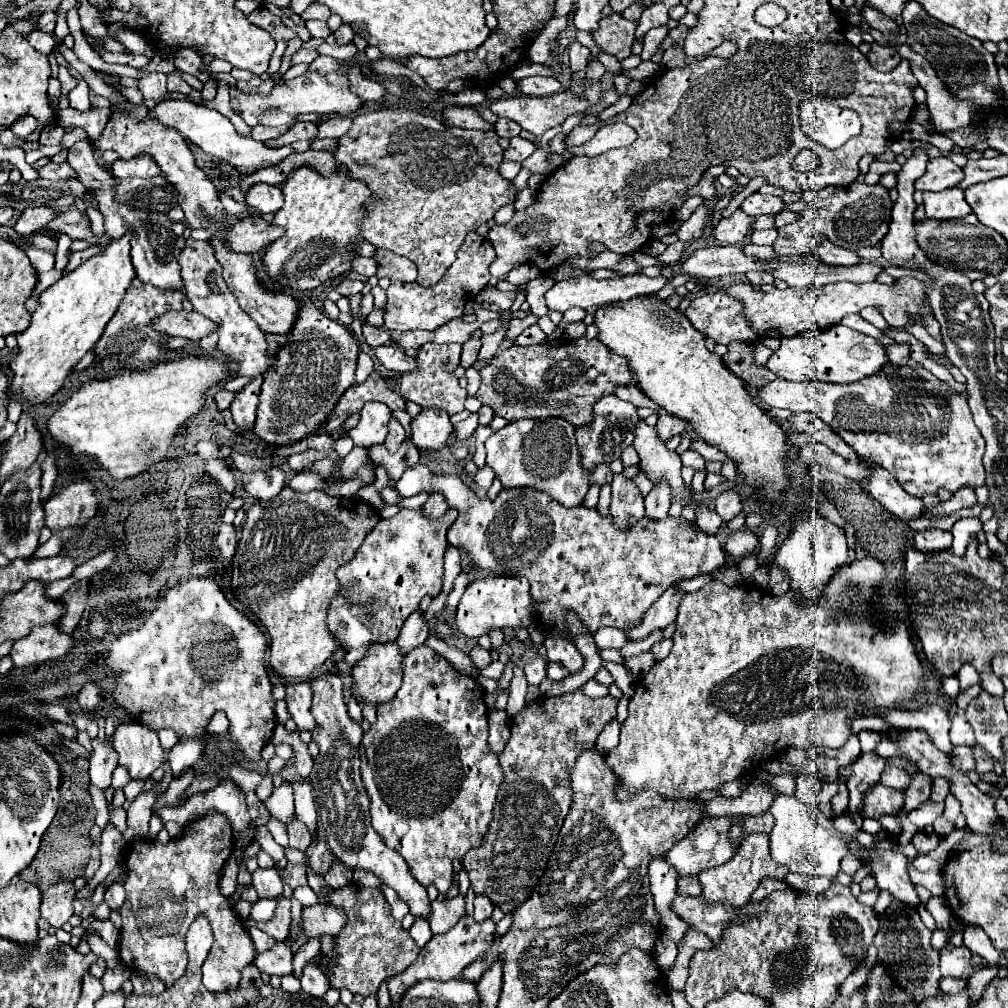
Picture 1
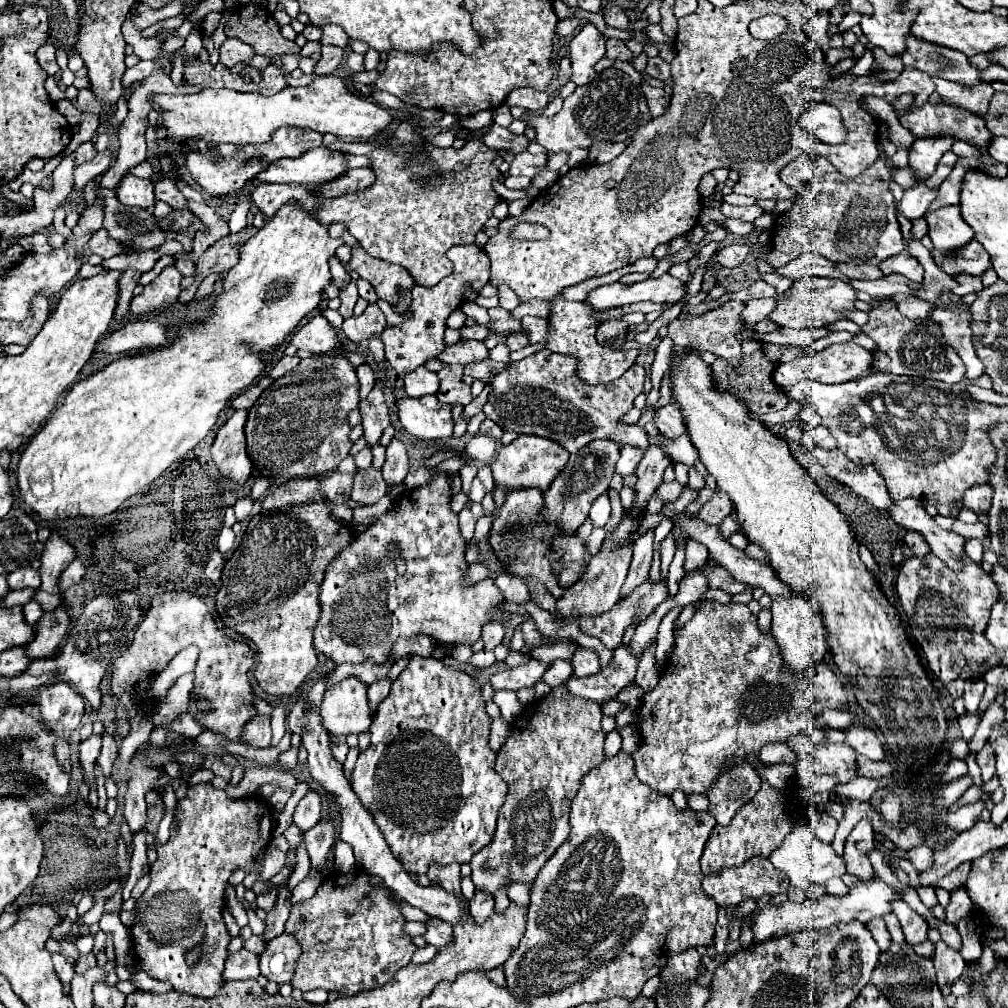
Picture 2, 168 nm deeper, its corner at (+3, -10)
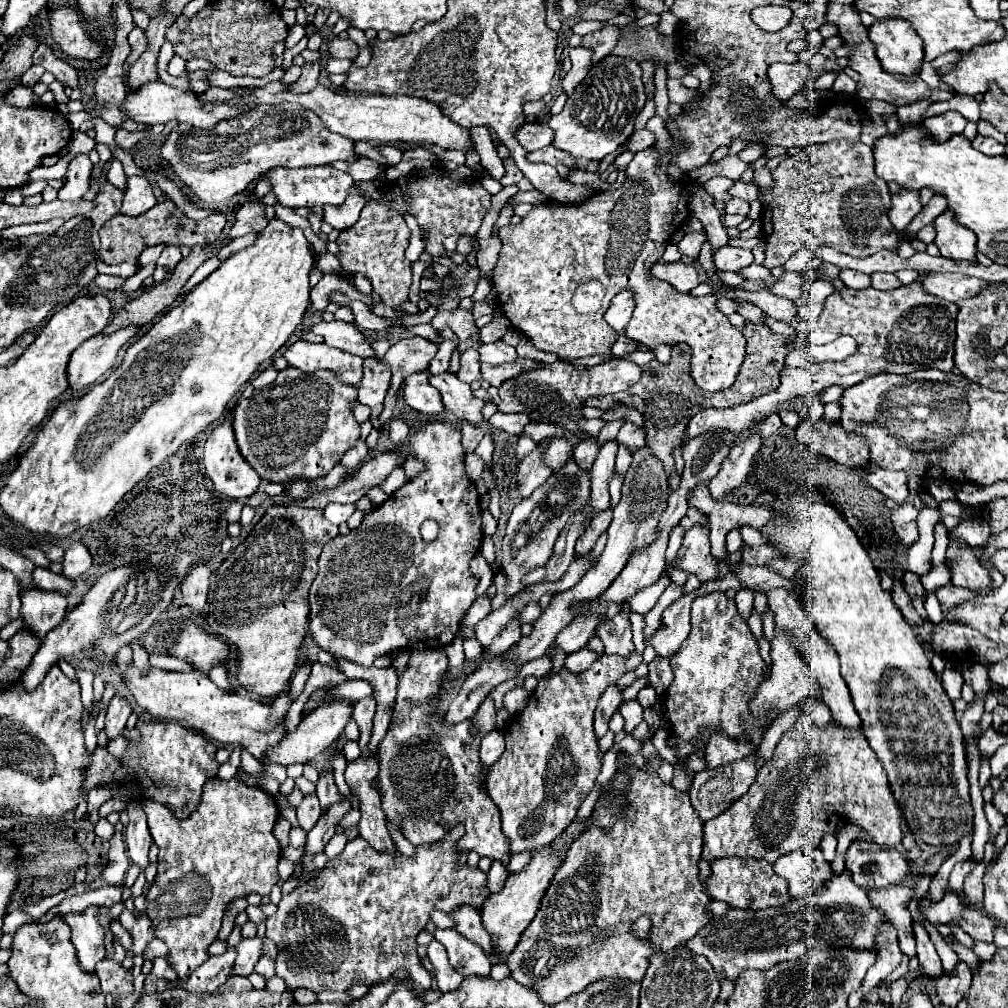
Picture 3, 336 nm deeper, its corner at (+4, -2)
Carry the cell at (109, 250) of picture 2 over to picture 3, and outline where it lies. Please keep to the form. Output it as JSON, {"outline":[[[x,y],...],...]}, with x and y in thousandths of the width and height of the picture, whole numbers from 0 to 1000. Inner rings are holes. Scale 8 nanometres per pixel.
{"outline":[[[162,198],[154,202],[142,214],[130,216],[124,212],[116,212],[110,218],[106,218],[106,222],[102,222],[102,226],[98,228],[98,234],[100,234],[98,256],[104,262],[136,260],[138,252],[146,244],[154,244],[154,242],[174,242],[174,244],[188,244],[188,246],[203,244],[205,246],[205,238],[217,238],[221,224],[223,224],[223,214],[219,210],[213,210],[207,216],[195,220],[195,218],[186,216],[170,198]]]}

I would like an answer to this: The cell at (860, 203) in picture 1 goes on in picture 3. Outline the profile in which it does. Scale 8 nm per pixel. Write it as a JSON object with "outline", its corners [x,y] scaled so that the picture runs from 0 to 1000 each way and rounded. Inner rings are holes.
{"outline":[[[824,139],[818,143],[805,143],[793,153],[783,155],[767,169],[769,187],[761,192],[753,192],[753,200],[757,200],[757,214],[755,214],[755,228],[761,236],[759,248],[759,266],[777,264],[793,246],[811,248],[813,244],[824,244],[836,252],[846,256],[860,256],[872,248],[888,246],[890,228],[882,220],[882,206],[884,206],[884,192],[880,181],[876,181],[866,167],[866,151],[852,139]]]}

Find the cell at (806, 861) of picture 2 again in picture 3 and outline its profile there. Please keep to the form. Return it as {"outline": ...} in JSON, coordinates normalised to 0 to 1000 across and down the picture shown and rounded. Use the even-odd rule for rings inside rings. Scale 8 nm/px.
{"outline":[[[813,841],[779,847],[771,851],[771,855],[767,857],[767,863],[771,869],[781,873],[783,889],[787,893],[809,885],[826,869],[824,859],[818,855]]]}

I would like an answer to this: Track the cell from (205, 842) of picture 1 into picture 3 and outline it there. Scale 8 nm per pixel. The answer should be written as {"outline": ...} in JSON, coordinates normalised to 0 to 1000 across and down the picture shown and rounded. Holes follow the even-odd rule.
{"outline":[[[209,774],[203,778],[199,798],[186,813],[176,813],[172,806],[152,794],[142,794],[142,804],[148,813],[148,823],[158,839],[158,863],[154,875],[148,879],[146,909],[152,915],[154,929],[168,938],[168,954],[178,966],[178,972],[186,972],[193,960],[197,960],[205,950],[205,940],[213,935],[219,921],[219,911],[225,897],[233,891],[245,891],[247,887],[269,887],[271,879],[277,875],[275,855],[279,851],[279,839],[271,829],[271,819],[277,812],[273,792],[255,780],[243,780],[231,774]]]}

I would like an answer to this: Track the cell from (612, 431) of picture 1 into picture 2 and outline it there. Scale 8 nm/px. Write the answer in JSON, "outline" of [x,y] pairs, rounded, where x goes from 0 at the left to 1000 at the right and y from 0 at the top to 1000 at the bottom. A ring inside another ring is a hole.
{"outline":[[[589,437],[587,440],[579,442],[575,448],[565,450],[563,460],[552,472],[544,488],[540,490],[540,510],[544,516],[556,520],[558,526],[569,528],[583,512],[587,498],[603,486],[603,480],[609,472],[611,456],[615,454],[615,442],[607,437]]]}

